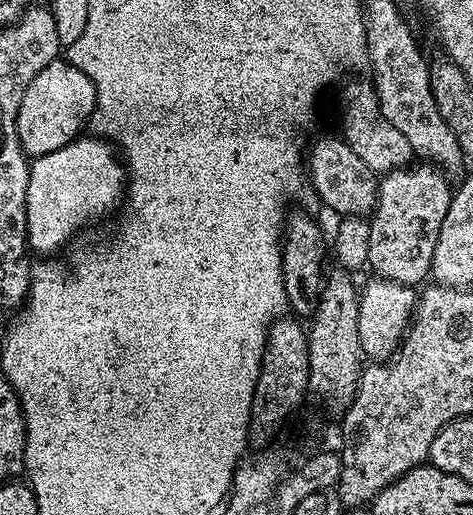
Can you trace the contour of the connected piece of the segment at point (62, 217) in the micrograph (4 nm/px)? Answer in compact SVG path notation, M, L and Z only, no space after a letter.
M96 135L78 136L68 145L59 147L51 154L36 158L29 166L27 179L27 245L30 250L37 253L53 255L56 249L61 249L88 221L109 213L117 204L122 204L123 194L127 189L127 169L119 156L118 150L108 140Z

